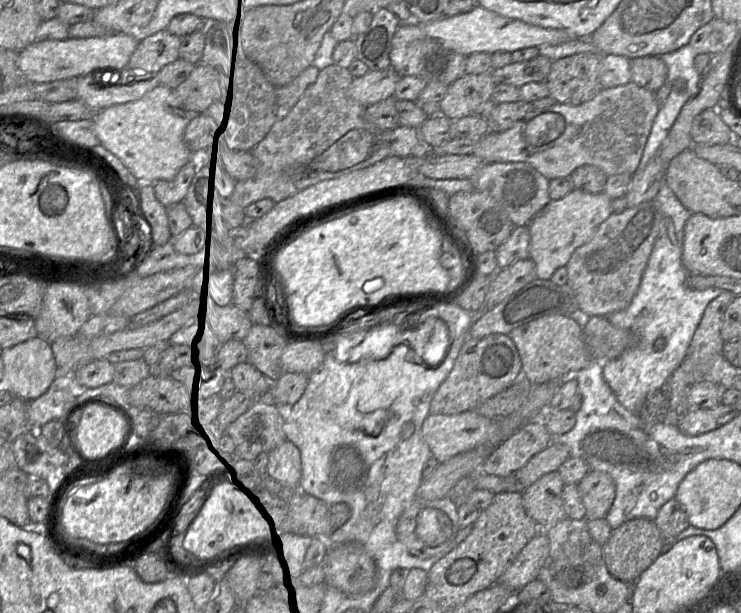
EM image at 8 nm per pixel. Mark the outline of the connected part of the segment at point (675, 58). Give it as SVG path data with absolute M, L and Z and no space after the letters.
M690 45L683 46L674 52L665 53L659 56L667 66L666 84L671 87L671 90L667 100L660 107L659 112L655 117L637 170L644 170L650 159L659 149L662 141L668 136L670 129L677 120L683 106L697 93L702 80L702 75L696 70L694 65L696 56L696 52Z

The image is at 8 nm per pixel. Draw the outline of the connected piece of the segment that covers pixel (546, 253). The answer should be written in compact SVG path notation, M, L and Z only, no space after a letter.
M573 190L551 202L528 223L530 233L529 258L536 264L537 277L550 279L554 272L567 265L574 251L587 243L598 227L612 214L612 199L604 192L591 194Z

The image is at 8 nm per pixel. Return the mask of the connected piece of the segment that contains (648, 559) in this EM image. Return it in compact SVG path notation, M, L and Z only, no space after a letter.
M635 518L613 530L603 545L603 556L610 574L618 580L634 583L640 575L663 553L664 539L653 520Z

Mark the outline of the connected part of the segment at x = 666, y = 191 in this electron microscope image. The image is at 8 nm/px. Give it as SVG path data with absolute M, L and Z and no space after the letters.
M665 182L662 184L653 202L660 212L662 219L659 236L655 241L639 289L627 308L605 315L614 326L636 331L641 336L641 340L636 347L624 352L615 359L601 361L605 362L603 375L607 384L615 393L618 401L626 409L634 413L638 413L642 402L650 393L662 389L667 385L671 375L683 361L707 306L724 291L717 287L705 290L692 290L686 287L685 280L688 272L682 263L682 252L684 228L692 212L681 203Z

